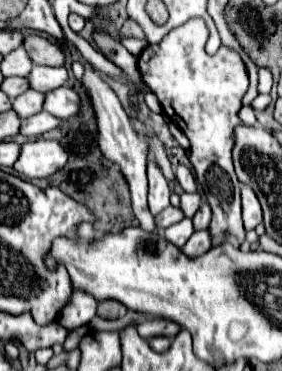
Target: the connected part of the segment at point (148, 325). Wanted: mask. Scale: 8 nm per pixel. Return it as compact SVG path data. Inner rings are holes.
M144 319L138 323L138 333L144 339L156 337L156 335L164 335L164 337L172 339L178 331L180 331L180 327L174 325L172 321L166 321L166 319Z

